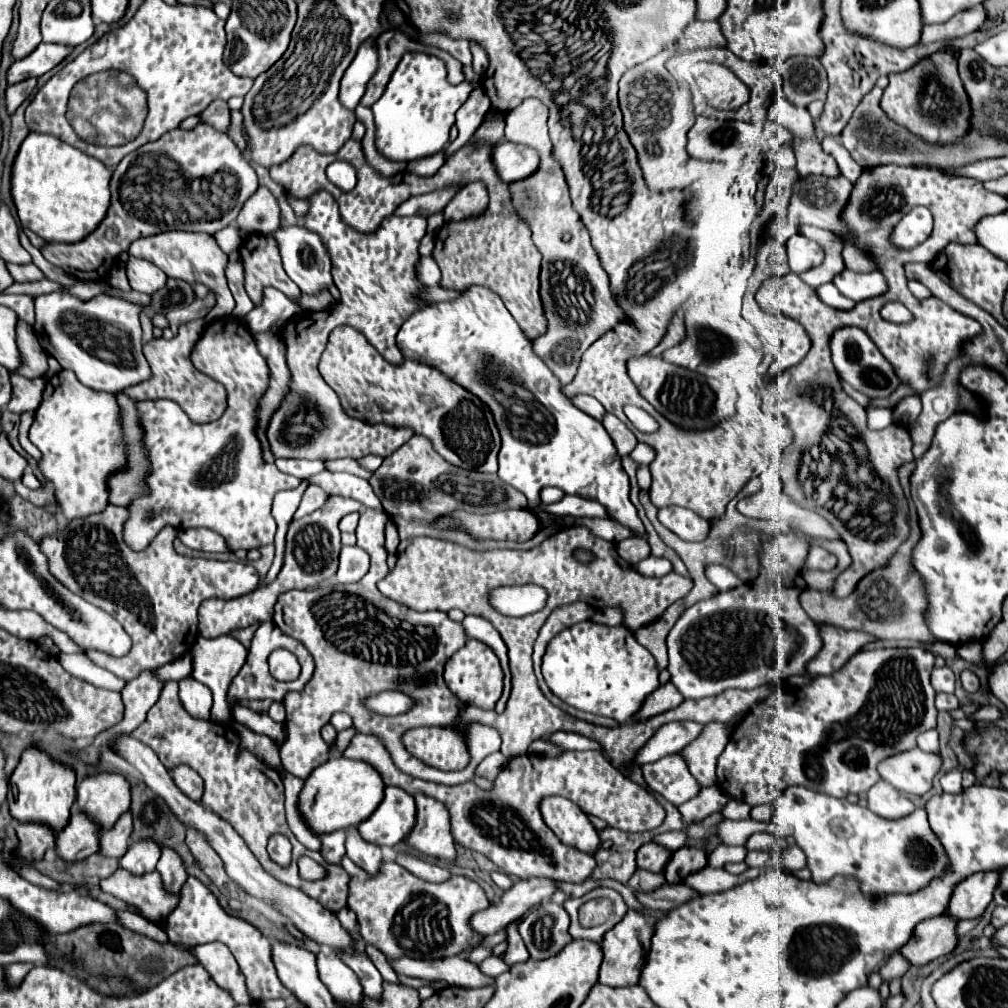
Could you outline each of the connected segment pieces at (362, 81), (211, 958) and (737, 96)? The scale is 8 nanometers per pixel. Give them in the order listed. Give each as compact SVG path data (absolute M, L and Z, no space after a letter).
M367 39L359 47L353 63L349 65L349 69L345 71L345 75L341 79L339 101L341 101L341 105L345 109L355 111L355 107L359 105L361 97L367 91L367 85L369 85L371 77L377 71L377 65L379 65L379 53L377 53L375 41L373 39Z
M205 943L193 947L193 953L197 955L199 963L211 973L215 983L233 995L235 1003L245 1003L245 1005L253 1003L251 997L247 995L245 977L239 971L239 965L231 955L229 947L225 947L223 943Z
M705 63L705 71L697 73L697 83L713 109L731 111L749 101L749 87L727 67L711 67Z

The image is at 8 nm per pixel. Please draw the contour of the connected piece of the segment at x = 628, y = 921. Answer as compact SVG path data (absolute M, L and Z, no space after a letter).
M629 909L627 915L603 937L601 947L603 947L603 963L599 971L599 983L609 985L609 987L627 987L627 985L637 985L641 967L645 967L645 943L653 937L653 923L649 921L643 911Z

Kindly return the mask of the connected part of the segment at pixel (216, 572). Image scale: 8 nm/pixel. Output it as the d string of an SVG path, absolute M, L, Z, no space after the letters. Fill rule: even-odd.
M107 505L105 511L97 515L87 515L85 519L73 519L67 525L69 533L53 533L45 535L41 539L41 551L49 557L51 573L73 593L81 595L83 599L89 599L89 603L97 605L99 609L113 615L127 635L133 639L131 651L123 659L115 659L111 655L103 655L99 651L89 651L87 657L93 659L95 665L111 671L119 679L135 679L143 669L163 667L165 663L179 659L187 651L191 651L195 639L197 639L197 609L205 599L217 597L217 599L235 599L245 593L251 593L257 583L259 575L253 565L233 563L233 561L211 561L211 559L193 559L177 555L173 549L173 539L177 537L175 527L163 527L157 537L149 543L145 551L133 551L123 541L123 525L129 519L127 507ZM133 577L141 587L133 587Z

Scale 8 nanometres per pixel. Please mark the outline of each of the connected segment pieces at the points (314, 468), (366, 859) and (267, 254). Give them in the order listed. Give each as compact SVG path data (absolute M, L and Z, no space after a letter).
M275 459L279 471L287 475L295 475L297 479L307 479L319 471L323 471L323 461L307 461L307 459Z
M349 827L347 831L347 855L353 859L353 863L357 863L367 873L375 875L379 871L381 847L361 841L357 827Z
M251 235L241 245L241 259L245 263L245 289L255 305L261 303L263 287L275 287L291 299L299 295L299 287L283 269L277 243L267 235Z

